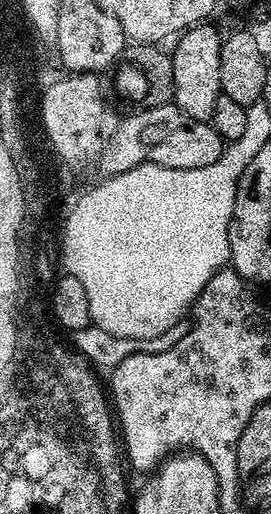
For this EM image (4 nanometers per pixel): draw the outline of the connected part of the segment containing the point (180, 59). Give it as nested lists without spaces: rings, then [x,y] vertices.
[[[210,22],[196,23],[188,27],[174,40],[175,51],[170,52],[173,61],[174,106],[179,107],[189,117],[210,120],[213,105],[217,105],[221,85],[221,45],[223,39]]]

